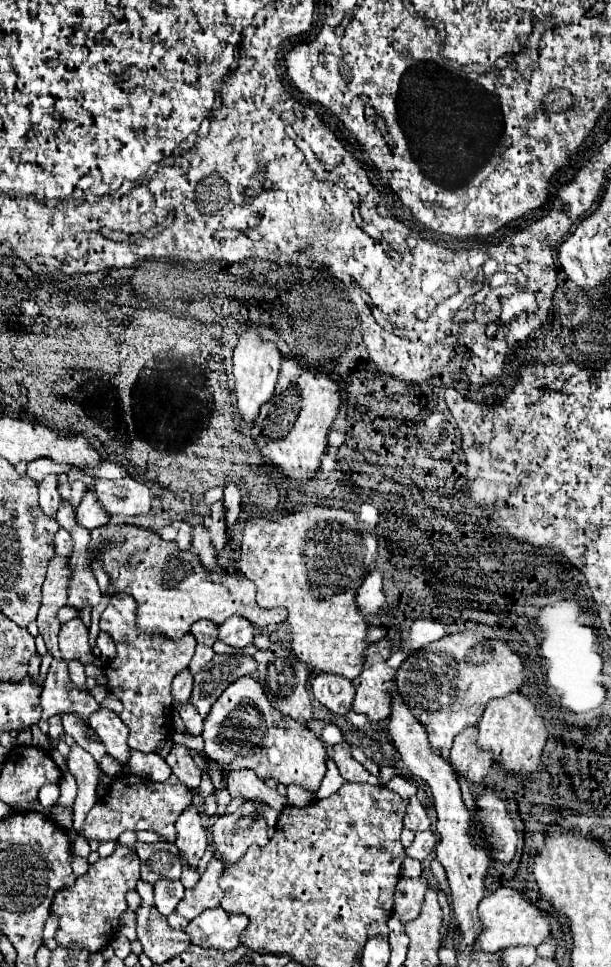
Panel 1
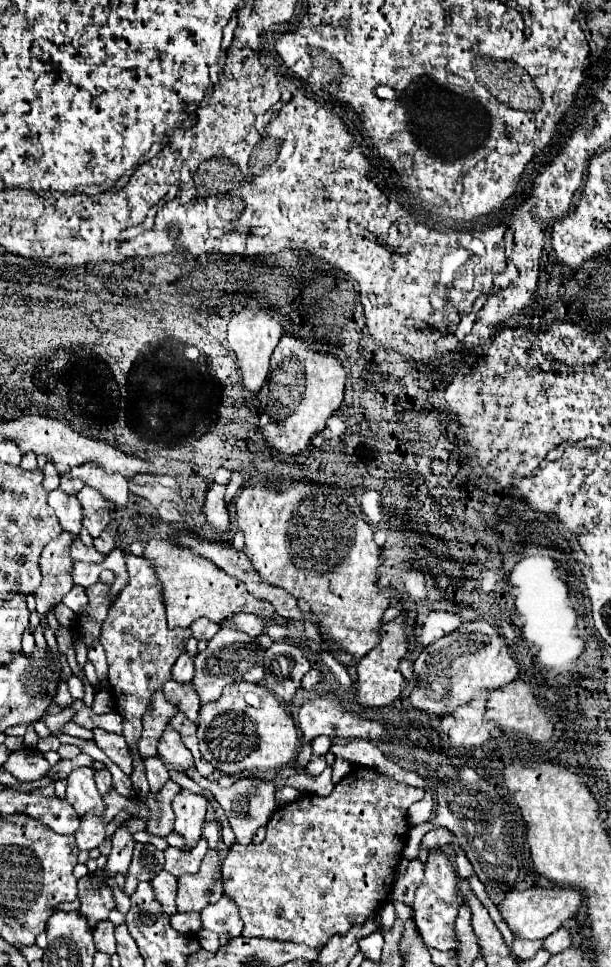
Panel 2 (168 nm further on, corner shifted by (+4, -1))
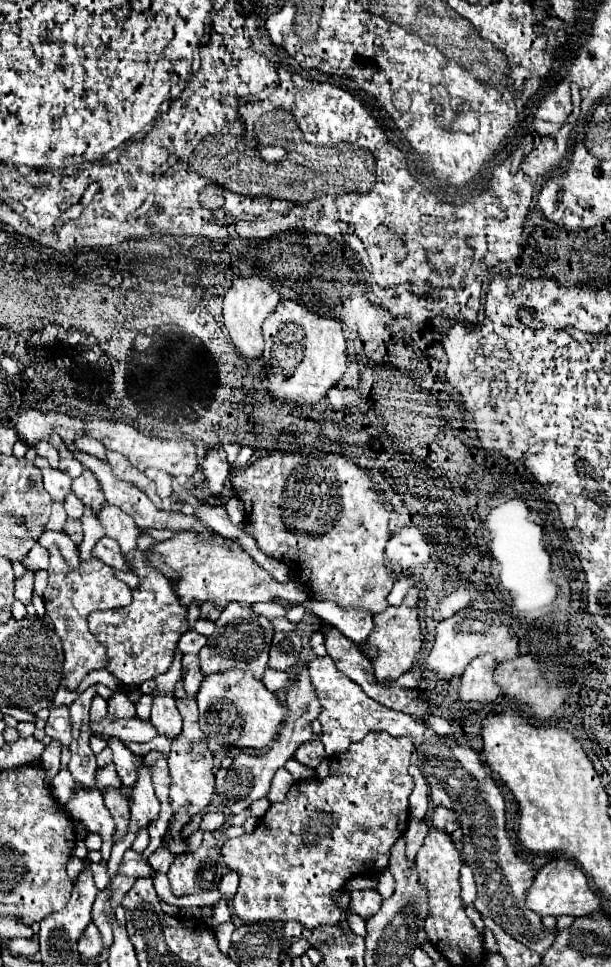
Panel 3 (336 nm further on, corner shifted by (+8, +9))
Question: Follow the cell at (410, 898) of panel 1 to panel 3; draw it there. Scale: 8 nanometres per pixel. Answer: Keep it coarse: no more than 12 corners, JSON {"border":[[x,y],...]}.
{"border":[[411,818],[403,834],[407,858],[415,860],[429,832],[427,818]]}

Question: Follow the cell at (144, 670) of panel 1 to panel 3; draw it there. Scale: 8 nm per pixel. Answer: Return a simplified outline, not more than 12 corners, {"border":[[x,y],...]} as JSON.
{"border":[[103,502],[99,520],[141,586],[125,608],[89,614],[107,670],[125,686],[165,674],[189,630],[141,530]]}

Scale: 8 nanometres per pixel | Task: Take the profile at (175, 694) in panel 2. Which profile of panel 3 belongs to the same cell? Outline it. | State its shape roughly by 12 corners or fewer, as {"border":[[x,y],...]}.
{"border":[[197,654],[183,656],[185,690],[195,696],[203,682]]}

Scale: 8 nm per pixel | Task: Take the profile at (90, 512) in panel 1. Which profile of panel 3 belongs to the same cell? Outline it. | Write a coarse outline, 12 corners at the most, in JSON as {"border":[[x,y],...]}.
{"border":[[93,472],[73,480],[73,492],[95,514],[105,502]]}

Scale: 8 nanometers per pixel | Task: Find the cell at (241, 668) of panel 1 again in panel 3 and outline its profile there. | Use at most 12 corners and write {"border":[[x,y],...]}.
{"border":[[227,604],[203,674],[241,668],[261,678],[273,624],[253,608]]}

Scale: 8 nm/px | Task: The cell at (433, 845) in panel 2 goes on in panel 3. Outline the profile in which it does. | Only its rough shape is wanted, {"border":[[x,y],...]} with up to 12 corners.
{"border":[[445,806],[433,810],[433,828],[455,832],[457,816]]}

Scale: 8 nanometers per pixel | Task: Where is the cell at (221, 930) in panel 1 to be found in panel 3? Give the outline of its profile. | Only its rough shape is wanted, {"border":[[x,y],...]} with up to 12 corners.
{"border":[[227,872],[219,884],[221,898],[233,898],[239,886],[237,872]]}

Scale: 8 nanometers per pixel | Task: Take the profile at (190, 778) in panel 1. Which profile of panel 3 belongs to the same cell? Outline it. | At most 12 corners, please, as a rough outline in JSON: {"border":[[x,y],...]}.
{"border":[[155,692],[151,724],[171,740],[181,732],[173,694]]}

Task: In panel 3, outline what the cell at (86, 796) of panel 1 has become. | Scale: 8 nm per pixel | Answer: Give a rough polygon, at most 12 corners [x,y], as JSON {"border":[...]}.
{"border":[[77,786],[65,804],[71,818],[103,840],[107,862],[113,848],[115,822],[97,788]]}

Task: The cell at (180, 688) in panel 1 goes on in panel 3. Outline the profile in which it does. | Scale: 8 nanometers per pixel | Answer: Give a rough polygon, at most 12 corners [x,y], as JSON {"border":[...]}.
{"border":[[193,628],[187,630],[179,640],[183,654],[197,654],[207,638],[197,634]]}

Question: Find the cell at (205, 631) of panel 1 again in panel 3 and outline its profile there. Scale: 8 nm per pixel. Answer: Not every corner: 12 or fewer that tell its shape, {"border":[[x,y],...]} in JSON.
{"border":[[213,602],[201,604],[201,618],[215,622],[221,608]]}

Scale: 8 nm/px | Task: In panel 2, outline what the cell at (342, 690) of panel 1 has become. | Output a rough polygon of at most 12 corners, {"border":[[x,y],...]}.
{"border":[[313,668],[301,680],[301,688],[313,690],[323,682],[323,672]]}

